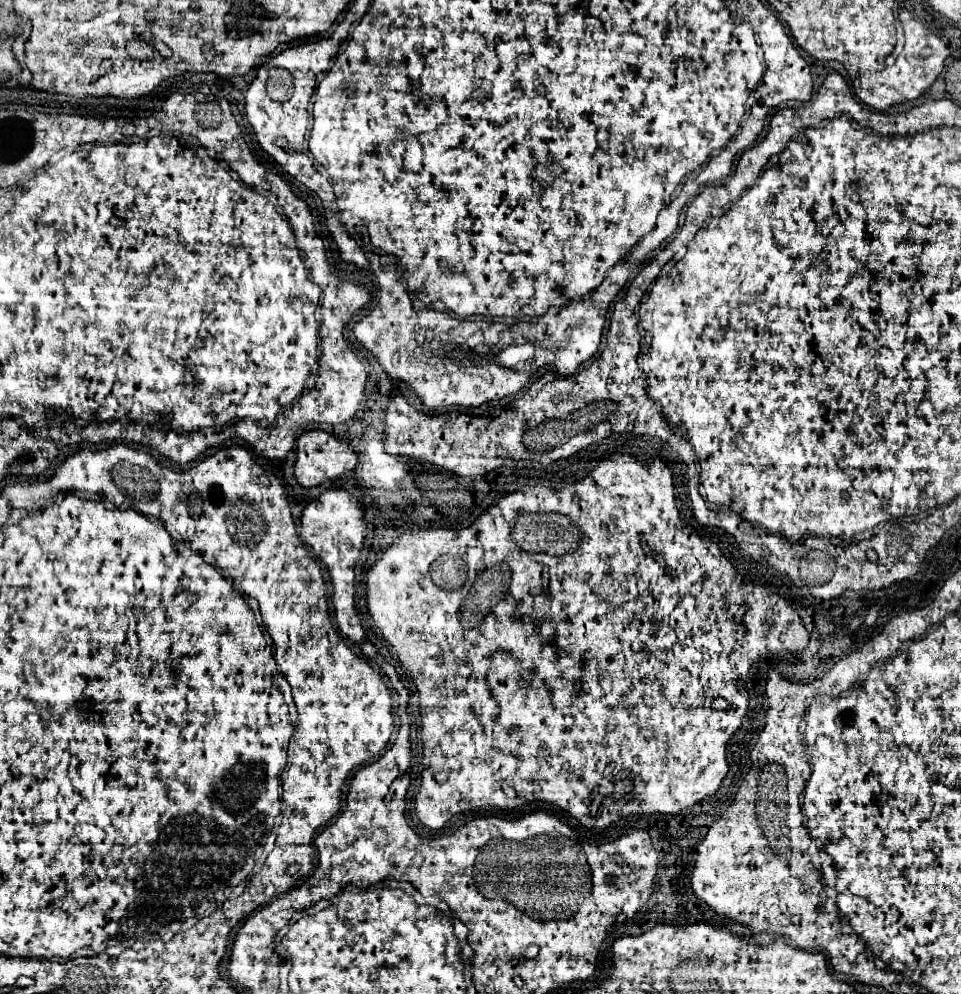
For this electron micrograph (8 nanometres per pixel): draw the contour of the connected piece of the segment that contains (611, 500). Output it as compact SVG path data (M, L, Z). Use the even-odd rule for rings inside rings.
M617 453L617 455L613 455L613 457L611 457L611 459L605 459L605 461L599 461L599 463L597 463L597 467L595 467L595 469L593 469L593 471L591 471L591 473L589 473L589 475L587 475L587 477L585 477L585 479L583 479L583 481L579 481L579 483L575 483L575 485L567 485L567 487L563 487L563 489L559 489L559 491L553 491L553 489L551 489L551 488L548 488L548 487L547 487L547 489L545 489L545 487L544 487L544 485L535 485L535 487L532 487L532 486L531 486L531 487L530 487L530 486L527 486L527 487L525 487L525 489L521 489L521 491L517 491L517 493L511 493L511 495L505 495L505 497L501 497L501 499L499 499L499 503L497 503L497 505L493 505L493 507L489 507L489 509L487 509L487 511L485 511L485 513L483 513L483 515L481 515L481 517L479 517L479 519L477 519L477 521L475 521L475 523L473 523L473 525L471 525L471 527L465 527L465 529L461 529L461 531L455 531L455 529L417 529L417 531L409 531L409 533L405 533L405 535L403 535L403 537L401 537L401 539L399 539L399 541L397 541L397 543L395 543L395 545L391 545L391 547L389 547L389 549L387 549L387 551L385 551L385 553L383 553L383 555L381 555L381 559L379 559L379 561L377 561L377 563L375 563L375 565L372 565L372 566L370 566L370 567L369 567L369 568L368 568L368 569L366 569L366 571L365 571L365 576L366 576L366 580L365 580L365 585L366 585L366 590L368 590L368 591L366 591L366 598L367 598L367 607L368 607L368 613L369 613L369 616L370 616L370 617L373 617L373 621L375 621L375 623L377 623L377 625L379 625L379 629L381 629L381 633L383 633L383 637L385 637L385 641L387 641L387 643L385 643L385 645L377 645L377 667L379 667L379 669L381 669L381 671L383 671L383 675L387 675L387 679L389 679L389 683L391 683L391 687L393 687L393 691L395 691L395 695L399 695L399 707L397 707L397 713L399 713L399 727L401 727L401 725L411 725L411 727L409 727L409 733L411 733L411 753L417 753L417 755L423 755L423 757L421 757L421 769L417 769L417 771L411 771L411 773L409 773L409 777L411 777L411 789L407 789L407 795L417 795L417 803L415 803L415 809L417 809L417 817L419 817L419 821L421 821L421 825L419 825L419 827L417 827L417 835L421 835L421 837L425 837L425 839L435 839L435 835L439 835L439 831L441 831L441 829L443 829L443 825L445 825L445 823L447 823L447 821L449 821L449 819L451 819L451 817L453 817L453 815L457 815L457 813L461 813L461 811L469 811L469 809L475 809L475 807L517 807L517 805L521 805L521 803L527 803L527 801L545 801L545 803L555 803L555 805L559 805L559 807L561 807L561 809L565 809L565 811L567 811L567 813L569 813L569 815L571 815L571 817L575 817L575 819L579 819L579 821L581 821L581 823L583 823L583 825L584 825L584 826L585 826L585 827L589 827L589 826L591 826L591 827L592 827L592 826L593 826L593 827L596 827L596 828L598 828L598 829L604 829L604 828L608 828L608 827L610 827L610 825L611 825L611 821L617 821L617 819L619 819L619 813L621 813L621 817L627 817L627 815L633 815L633 813L657 813L657 811L659 811L659 813L677 813L677 811L681 811L681 809L685 809L685 807L693 807L693 805L695 805L695 803L697 803L697 801L701 801L701 799L703 799L703 797L707 797L707 795L713 795L713 793L715 793L715 791L717 791L717 785L721 785L721 781L723 781L723 779L725 779L725 775L727 775L727 773L729 773L729 761L727 761L727 743L729 743L729 739L731 739L731 735L733 735L733 733L735 733L735 731L737 731L737 725L741 725L741 721L743 721L743 717L745 717L745 715L747 715L747 713L745 713L745 711L747 711L747 709L749 709L749 697L753 697L753 685L755 685L755 677L753 677L753 673L751 673L751 671L753 671L753 663L755 663L755 661L759 661L759 659L761 659L761 657L765 657L765 655L773 655L773 653L777 653L777 651L793 651L793 653L799 653L799 651L803 651L803 649L805 649L805 647L807 647L807 643L809 643L809 633L807 633L807 629L805 629L805 627L803 627L803 621L801 621L801 617L799 617L799 615L797 615L797 613L795 613L795 611L793 611L793 607L789 607L789 605L787 605L787 609L785 609L785 605L783 605L783 603L781 603L781 605L779 605L779 603L777 603L777 601L767 601L767 603L763 603L763 595L765 595L765 593L767 593L767 595L773 595L773 593L775 593L775 591L771 591L771 589L767 589L767 587L763 587L763 585L757 585L757 583L751 583L751 581L745 581L745 579L743 579L743 575L739 575L739 573L737 573L737 571L735 571L735 567L733 567L733 565L731 565L731 563L729 563L729 561L727 561L727 559L725 559L725 557L723 557L723 553L721 553L721 549L719 549L719 547L717 547L717 545L715 545L715 543L713 543L713 541L709 541L709 539L705 539L705 537L699 537L699 535L685 535L685 533L683 533L683 525L681 525L681 519L679 519L679 511L677 511L677 505L675 505L675 497L673 497L673 477L671 477L671 471L669 471L669 467L667 467L667 465L665 465L665 463L663 463L663 461L651 461L651 459L647 459L647 461L641 461L641 459L639 459L639 457L637 457L637 455L623 455L623 453ZM525 513L547 513L547 515L551 515L551 517L557 517L557 519L529 519L529 515L525 515ZM653 553L657 553L657 557L661 557L661 565L665 565L665 571L663 571L663 569L661 569L661 567L659 567L659 565L657 565L657 563L655 563L655 559L653 559ZM689 697L701 697L701 709L699 709L699 711L697 711L697 705L693 705L693 701L689 701ZM609 795L612 795L612 796L613 796L613 797L614 797L614 798L621 798L621 797L622 797L622 796L623 796L623 797L625 797L625 795L627 795L627 797L629 797L629 795L631 795L631 797L635 797L635 799L631 799L631 801L625 801L625 803L623 803L623 805L619 805L619 809L617 809L617 813L611 813L611 812L610 812L610 811L609 811L609 810L608 810L608 808L606 808L606 807L604 807L604 806L602 806L602 805L600 805L600 806L599 806L599 809L597 809L597 811L591 811L591 803L593 803L593 801L595 801L595 799L599 799L599 802L601 802L601 801L602 801L602 800L603 800L603 799L605 799L605 797L607 797L607 796L609 796Z

